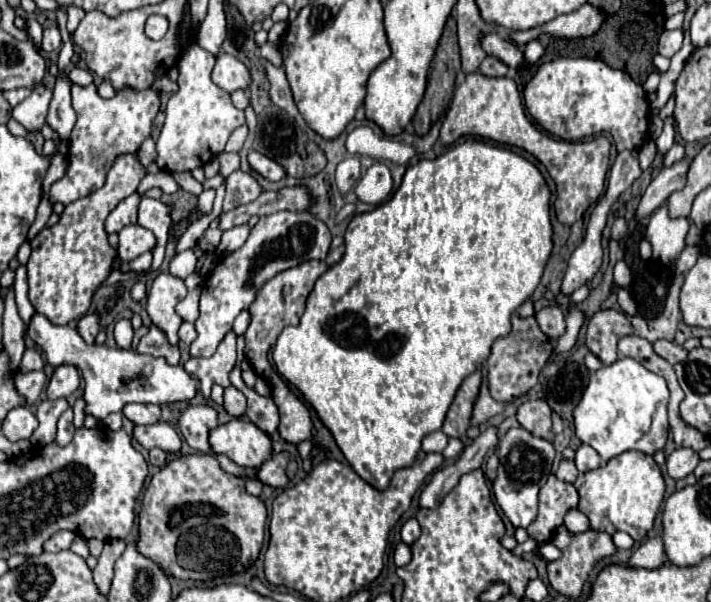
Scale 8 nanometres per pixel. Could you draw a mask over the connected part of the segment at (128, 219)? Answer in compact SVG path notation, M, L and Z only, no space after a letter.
M135 192L121 201L113 212L107 216L107 220L105 220L105 232L113 234L113 232L119 232L127 224L135 224L137 222L137 210L140 199L141 195Z

